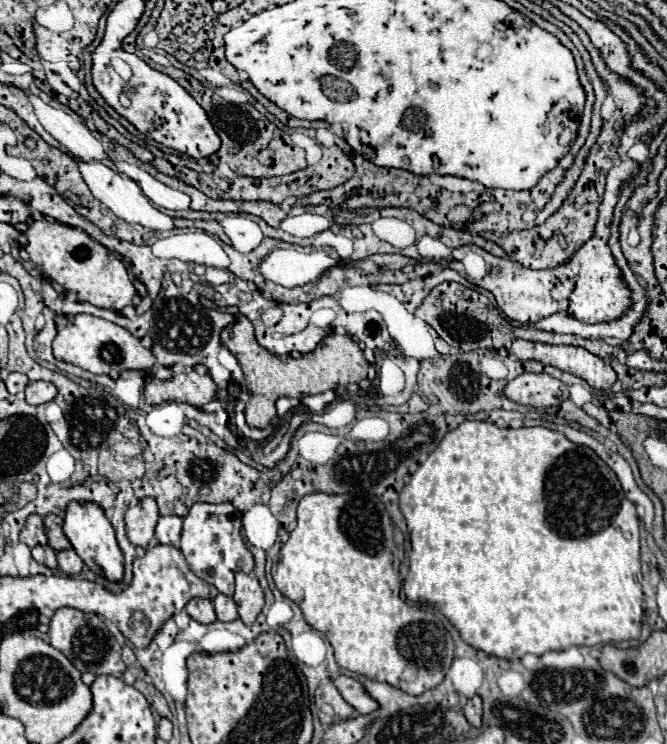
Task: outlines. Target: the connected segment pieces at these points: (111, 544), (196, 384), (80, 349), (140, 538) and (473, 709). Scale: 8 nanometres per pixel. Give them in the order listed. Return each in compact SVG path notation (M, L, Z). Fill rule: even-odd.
M71 502L65 510L65 522L63 522L63 532L69 538L71 546L75 552L85 560L85 556L93 556L95 564L99 570L109 578L109 580L121 580L123 578L123 554L119 550L119 544L115 540L115 530L105 516L103 508L95 502Z
M185 370L173 374L171 380L151 378L145 384L145 402L147 404L161 404L167 400L187 402L195 408L211 402L217 394L217 384L209 374L197 374L195 370Z
M79 314L69 318L67 326L57 330L57 338L53 340L53 356L63 362L71 362L83 370L93 374L109 374L117 378L123 370L149 370L157 362L151 350L147 350L139 338L135 338L125 328L107 322L103 318L95 318L89 314Z
M143 498L139 504L129 506L125 512L125 526L131 544L147 548L149 540L155 536L157 520L159 520L159 510L155 498Z
M473 696L473 698L465 704L463 712L465 712L465 718L469 720L469 724L471 724L471 726L475 726L475 728L479 728L479 726L481 726L481 716L483 716L481 696Z

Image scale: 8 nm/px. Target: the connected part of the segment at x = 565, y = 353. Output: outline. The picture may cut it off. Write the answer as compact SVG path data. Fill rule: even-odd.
M513 340L513 354L521 360L537 360L555 366L563 372L583 378L591 388L605 390L615 380L617 374L609 362L577 346L551 346L529 340Z

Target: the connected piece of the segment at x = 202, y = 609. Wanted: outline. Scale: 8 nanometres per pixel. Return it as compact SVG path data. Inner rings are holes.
M193 598L193 600L185 606L185 610L187 610L187 614L189 614L193 620L197 620L197 622L201 622L201 624L211 624L211 622L217 620L213 602L211 602L209 598Z

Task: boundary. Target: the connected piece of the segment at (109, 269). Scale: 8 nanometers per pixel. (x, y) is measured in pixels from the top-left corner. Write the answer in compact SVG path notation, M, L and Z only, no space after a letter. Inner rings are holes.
M39 220L29 224L25 236L27 236L25 250L31 262L37 264L45 276L61 284L65 290L79 294L81 302L89 302L99 308L111 308L117 312L127 304L133 304L135 288L129 280L123 262L105 246L87 236L83 230L59 224L57 220L53 222Z

